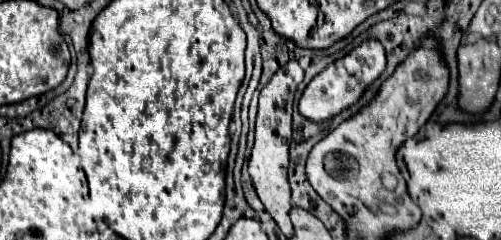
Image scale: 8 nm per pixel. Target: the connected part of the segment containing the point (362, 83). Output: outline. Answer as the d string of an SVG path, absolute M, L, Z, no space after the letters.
M367 39L359 43L345 57L329 63L319 75L311 79L311 83L305 87L299 99L301 115L311 121L327 121L329 117L335 117L337 113L353 105L361 97L365 87L371 85L383 71L385 71L385 49L381 47L379 39Z

